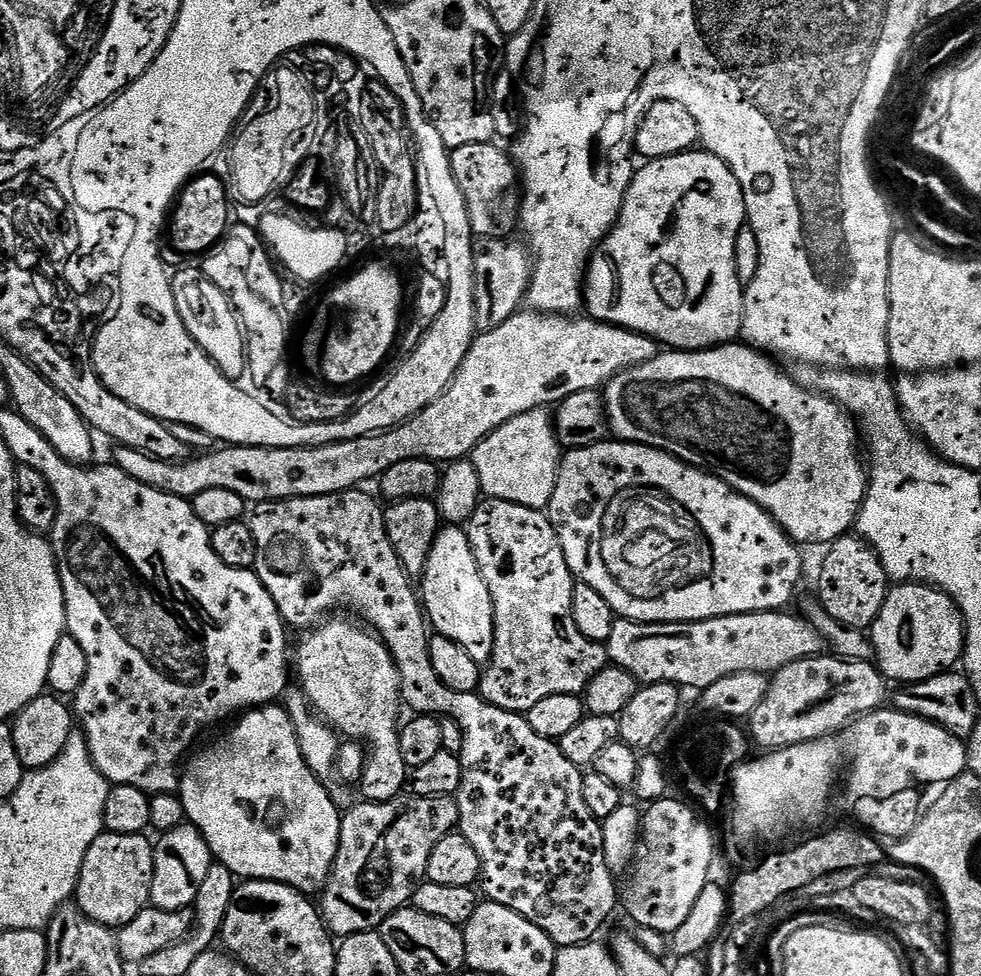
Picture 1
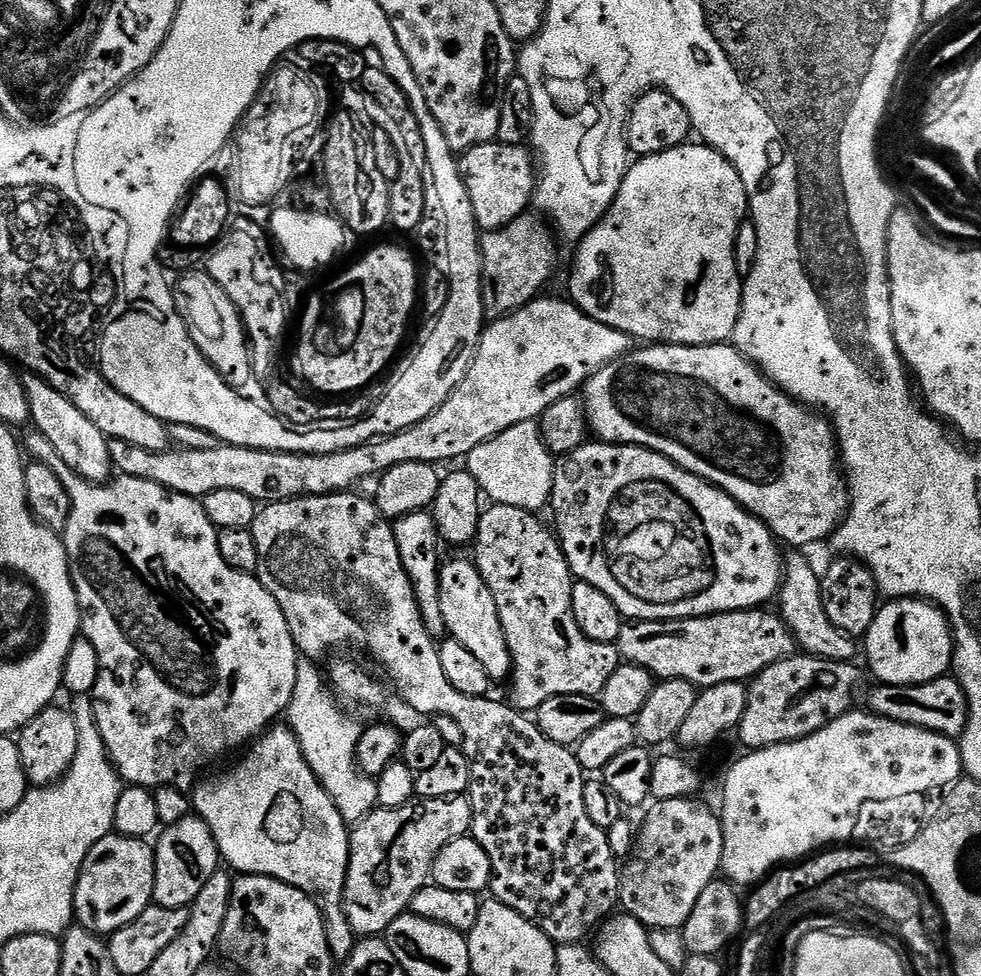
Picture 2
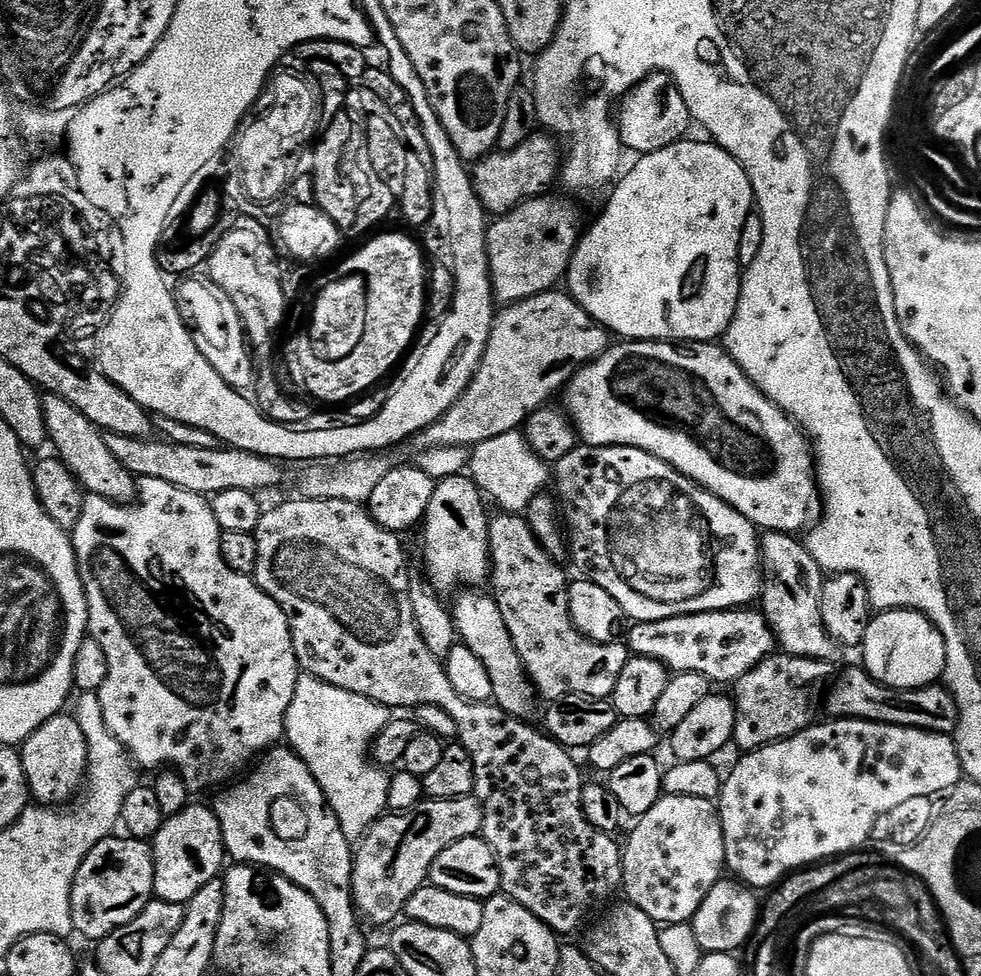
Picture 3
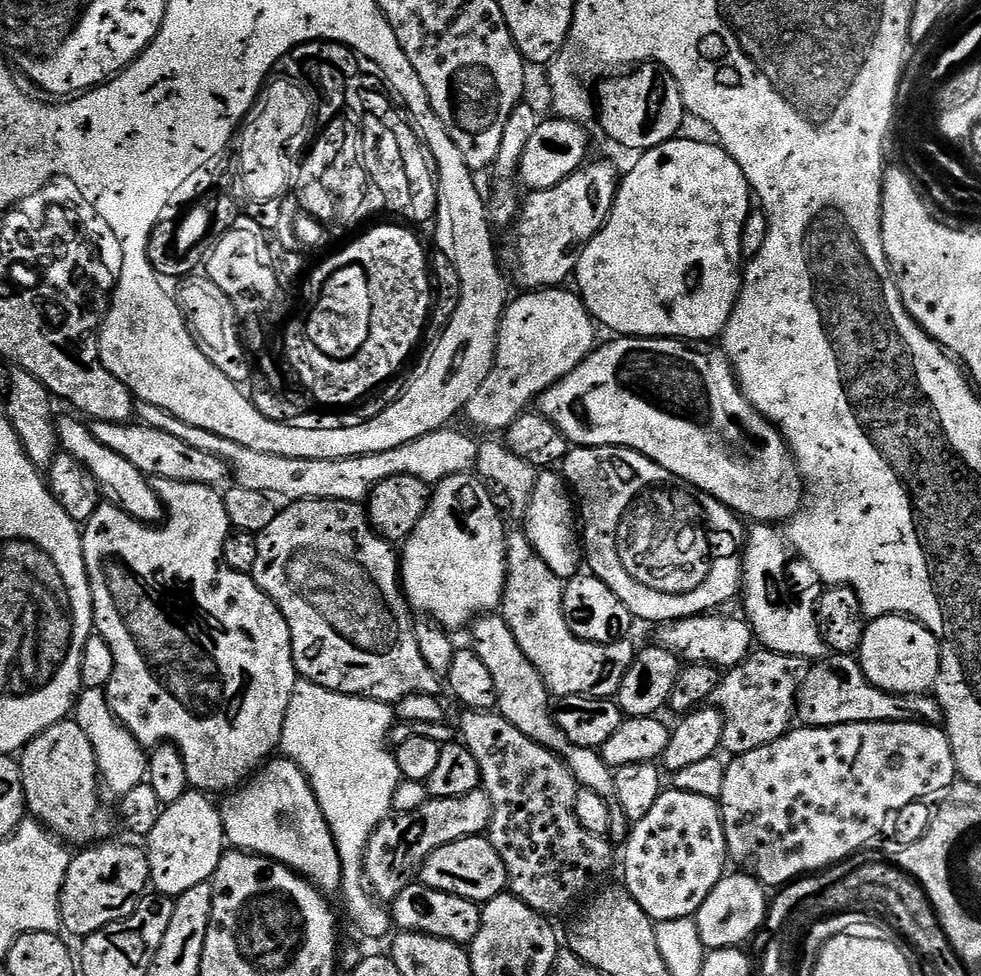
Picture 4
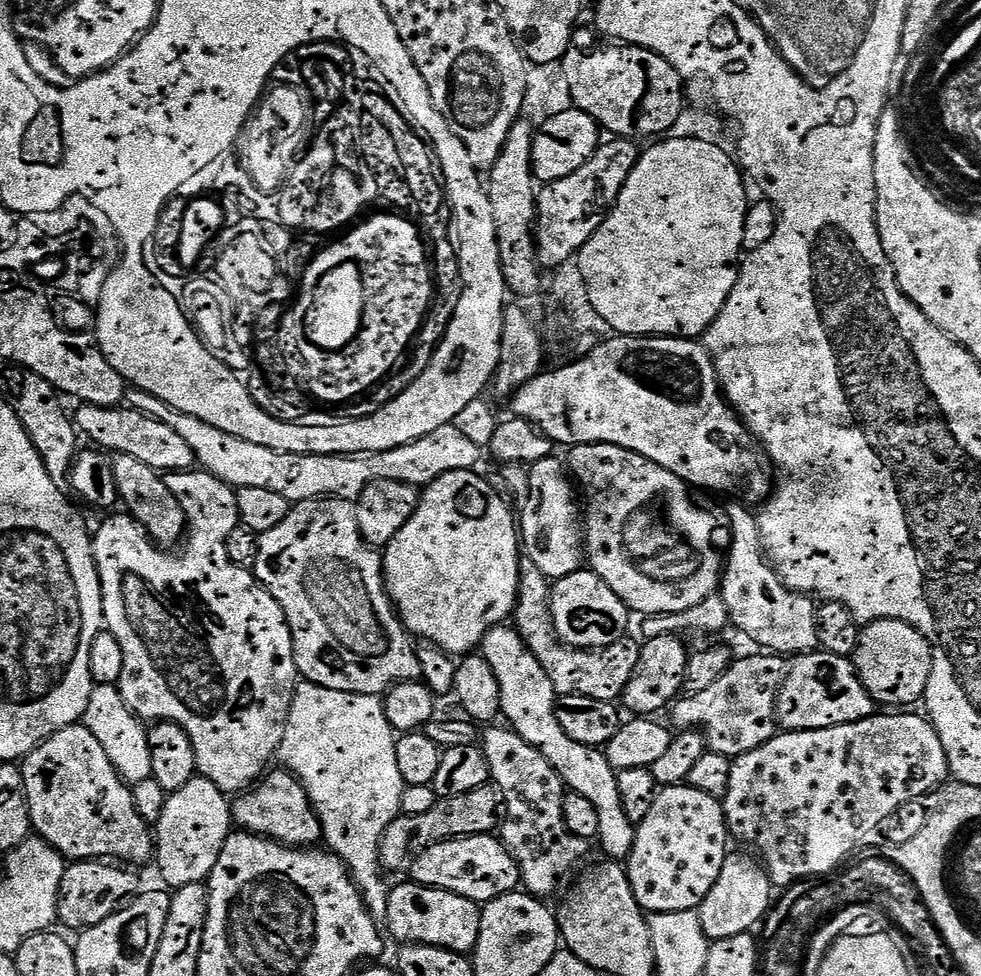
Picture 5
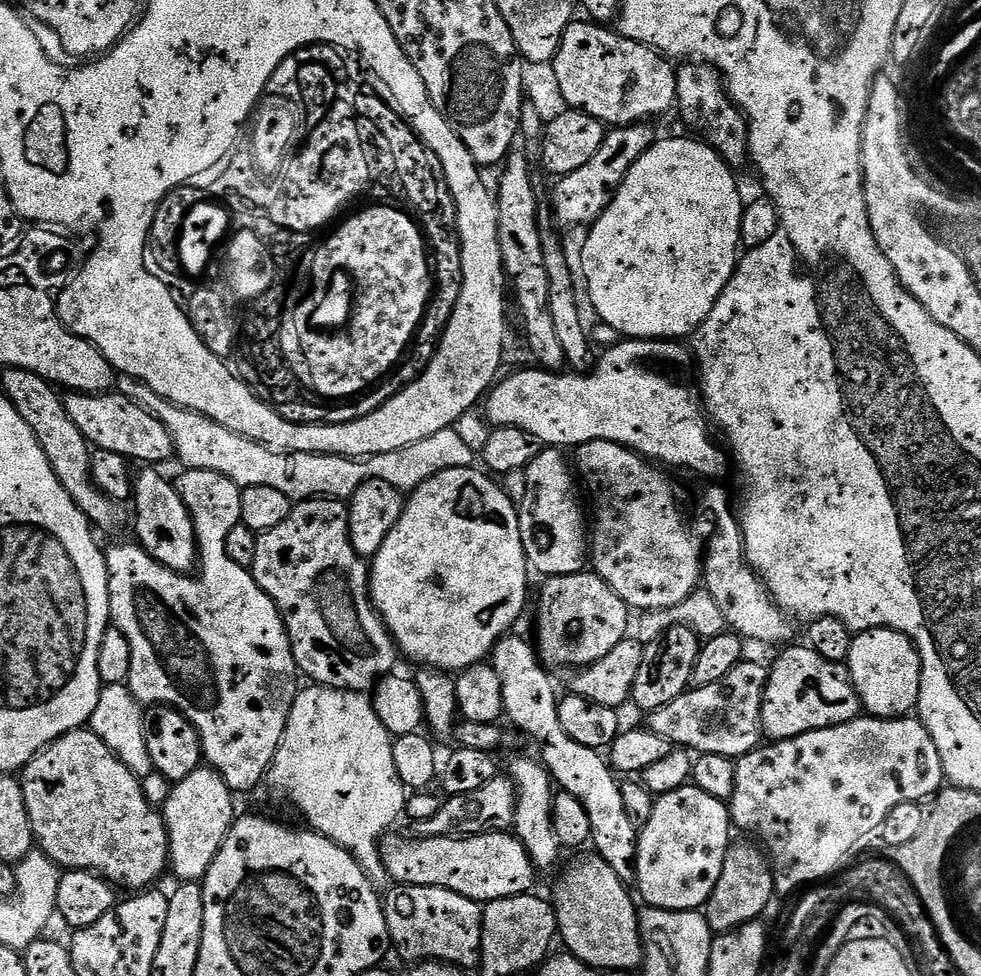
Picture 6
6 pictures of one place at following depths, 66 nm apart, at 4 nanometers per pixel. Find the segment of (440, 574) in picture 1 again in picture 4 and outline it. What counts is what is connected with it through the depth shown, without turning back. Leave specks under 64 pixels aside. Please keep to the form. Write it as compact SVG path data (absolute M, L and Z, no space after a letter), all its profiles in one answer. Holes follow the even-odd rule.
M481 615L471 625L471 632L474 651L478 658L482 658L482 662L486 662L486 670L490 670L494 678L498 712L513 723L523 735L528 735L534 743L541 744L557 754L572 772L579 787L594 790L602 794L604 800L611 801L616 794L613 769L608 767L608 763L597 749L572 744L556 724L553 705L550 702L548 704L548 700L550 701L548 687L530 662L530 658L522 654L522 646L514 642L514 634L510 634L510 626L504 621L503 615Z

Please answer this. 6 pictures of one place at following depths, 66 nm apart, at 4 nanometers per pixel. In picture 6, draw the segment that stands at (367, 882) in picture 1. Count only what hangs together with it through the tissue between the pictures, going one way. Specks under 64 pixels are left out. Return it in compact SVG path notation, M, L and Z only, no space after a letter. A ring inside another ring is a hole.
M497 774L486 786L479 790L470 790L470 794L448 796L441 803L434 818L415 821L415 835L426 836L481 836L487 832L507 832L517 822L517 788L504 774Z

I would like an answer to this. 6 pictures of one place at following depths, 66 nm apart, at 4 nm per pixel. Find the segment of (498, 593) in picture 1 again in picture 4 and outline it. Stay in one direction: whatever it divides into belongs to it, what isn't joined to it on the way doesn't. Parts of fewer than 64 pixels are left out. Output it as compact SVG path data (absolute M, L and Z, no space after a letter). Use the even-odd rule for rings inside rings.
M516 530L516 532L509 531L508 538L508 577L504 583L504 595L502 597L502 615L504 621L510 626L510 634L514 634L514 642L518 642L518 646L522 646L522 654L526 654L526 658L530 658L530 662L538 670L538 674L543 678L544 684L548 687L549 693L553 697L559 698L563 696L578 695L588 696L591 699L607 700L615 697L616 692L622 686L622 678L626 678L626 670L630 670L630 666L634 662L636 653L638 651L637 645L632 645L628 638L621 638L612 640L608 644L595 644L589 640L579 640L570 629L566 626L564 621L564 585L565 581L558 578L558 574L554 574L554 570L550 570L550 566L546 566L546 562L542 562L542 558L534 550L534 546L524 535L523 531Z

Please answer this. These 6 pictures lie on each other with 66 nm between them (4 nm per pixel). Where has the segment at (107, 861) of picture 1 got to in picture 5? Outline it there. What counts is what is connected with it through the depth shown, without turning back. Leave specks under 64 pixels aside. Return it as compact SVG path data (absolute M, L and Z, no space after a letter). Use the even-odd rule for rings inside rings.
M75 861L67 865L59 886L56 915L59 923L81 932L98 922L106 922L123 908L127 908L138 895L136 876L131 867L116 862Z

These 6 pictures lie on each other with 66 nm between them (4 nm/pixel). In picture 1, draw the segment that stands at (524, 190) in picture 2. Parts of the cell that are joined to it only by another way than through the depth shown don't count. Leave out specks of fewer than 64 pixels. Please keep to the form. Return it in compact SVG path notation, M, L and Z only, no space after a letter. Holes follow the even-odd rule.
M499 143L458 146L451 149L452 173L466 198L472 235L476 238L504 238L518 224L520 196L518 169L513 157L499 148Z

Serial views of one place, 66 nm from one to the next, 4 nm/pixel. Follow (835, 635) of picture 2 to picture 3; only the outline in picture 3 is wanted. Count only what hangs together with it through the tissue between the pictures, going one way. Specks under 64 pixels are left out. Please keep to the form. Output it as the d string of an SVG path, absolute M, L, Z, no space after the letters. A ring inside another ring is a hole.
M765 531L762 536L762 564L766 569L766 579L762 584L762 595L758 604L764 616L768 619L768 625L772 627L772 633L776 635L779 647L789 656L805 656L811 660L826 660L837 662L846 654L845 649L834 638L828 636L826 626L823 625L822 610L820 609L820 592L808 585L804 572L817 571L815 560L812 559L807 547L800 544L795 535L787 532Z

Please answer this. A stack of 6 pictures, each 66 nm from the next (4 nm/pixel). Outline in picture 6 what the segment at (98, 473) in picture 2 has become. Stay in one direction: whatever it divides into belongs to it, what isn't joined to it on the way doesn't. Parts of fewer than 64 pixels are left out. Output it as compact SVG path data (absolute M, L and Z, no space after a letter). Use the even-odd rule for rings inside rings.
M152 466L139 469L140 477L134 480L134 501L136 500L136 532L138 543L156 560L161 569L177 574L188 574L198 564L198 541L196 527L188 507L182 502L175 483Z

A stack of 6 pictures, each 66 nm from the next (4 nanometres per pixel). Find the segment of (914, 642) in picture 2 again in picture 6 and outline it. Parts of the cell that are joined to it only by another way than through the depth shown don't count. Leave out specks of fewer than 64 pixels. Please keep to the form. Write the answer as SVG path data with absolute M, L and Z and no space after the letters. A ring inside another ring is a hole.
M893 628L855 633L846 665L865 713L876 718L904 718L919 705L924 663L916 644L906 634Z

